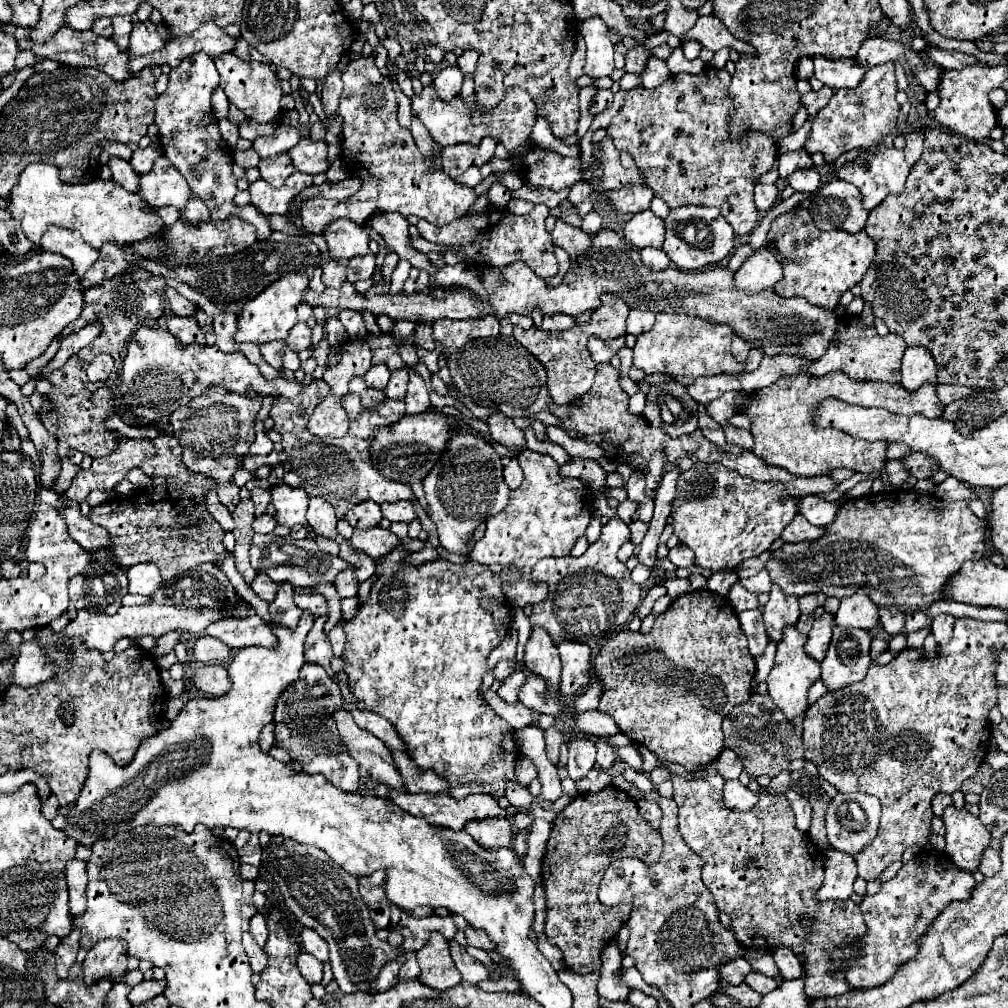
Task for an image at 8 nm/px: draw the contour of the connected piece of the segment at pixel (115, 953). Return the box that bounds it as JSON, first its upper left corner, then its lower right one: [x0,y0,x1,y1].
[83,938,127,986]

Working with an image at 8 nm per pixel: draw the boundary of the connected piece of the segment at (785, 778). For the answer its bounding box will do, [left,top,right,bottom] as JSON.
[761,772,791,794]

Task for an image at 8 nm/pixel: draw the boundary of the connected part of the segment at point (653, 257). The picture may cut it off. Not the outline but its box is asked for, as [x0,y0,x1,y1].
[641,248,671,270]

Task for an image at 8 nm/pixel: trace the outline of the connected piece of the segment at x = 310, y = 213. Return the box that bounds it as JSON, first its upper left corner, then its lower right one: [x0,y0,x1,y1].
[301,56,475,234]

